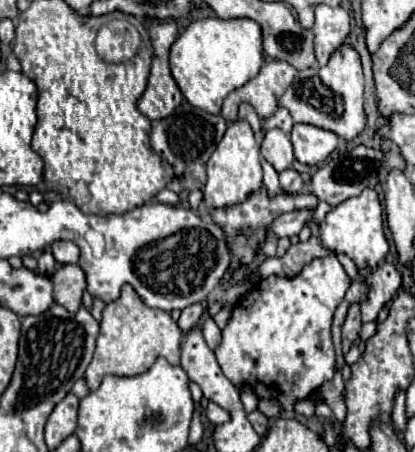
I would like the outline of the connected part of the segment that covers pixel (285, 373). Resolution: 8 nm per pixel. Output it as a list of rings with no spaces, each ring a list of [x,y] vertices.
[[[316,258],[294,278],[270,276],[260,280],[234,306],[232,318],[222,330],[222,342],[214,350],[224,376],[236,386],[248,386],[258,400],[278,400],[286,416],[294,414],[294,404],[310,398],[324,382],[334,376],[334,342],[330,334],[332,316],[350,286],[350,276],[344,272],[338,258]]]

